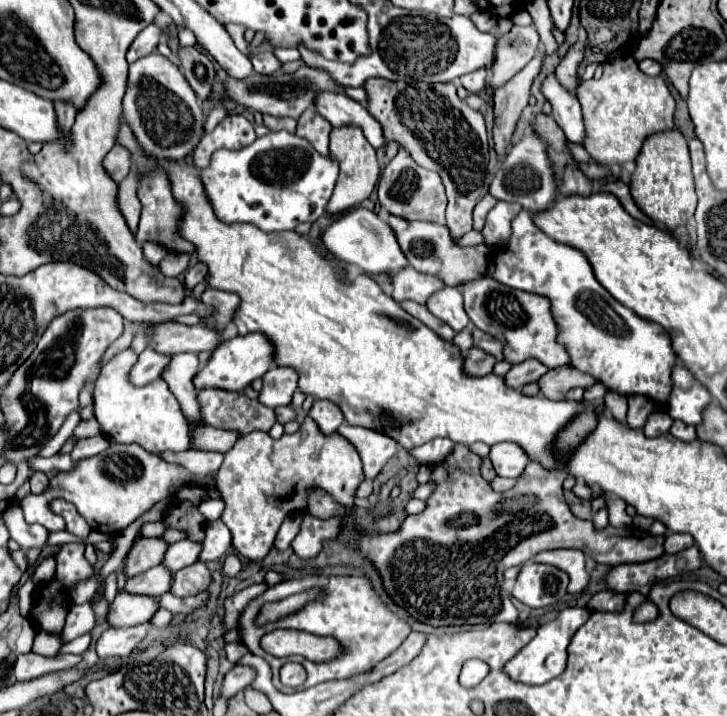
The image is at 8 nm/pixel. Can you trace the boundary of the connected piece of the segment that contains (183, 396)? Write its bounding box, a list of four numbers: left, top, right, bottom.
[163,353,207,433]

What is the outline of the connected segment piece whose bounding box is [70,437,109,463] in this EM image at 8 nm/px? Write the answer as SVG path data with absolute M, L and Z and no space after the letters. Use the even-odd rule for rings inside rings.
M95 437L95 439L85 439L85 441L77 441L75 447L71 451L70 455L74 463L81 459L89 457L95 457L99 453L103 453L105 449L109 447L107 441L101 441L101 437Z

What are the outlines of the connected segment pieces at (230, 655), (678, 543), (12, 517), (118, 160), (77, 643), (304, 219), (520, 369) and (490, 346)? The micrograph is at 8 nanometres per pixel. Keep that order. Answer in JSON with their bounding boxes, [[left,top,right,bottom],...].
[[225,643,248,665],[665,533,693,553],[1,507,47,551],[103,145,133,183],[59,633,91,655],[201,131,339,233],[505,359,549,389],[471,327,505,361]]

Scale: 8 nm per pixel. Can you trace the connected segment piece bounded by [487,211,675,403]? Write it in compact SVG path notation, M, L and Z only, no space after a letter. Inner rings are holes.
M521 211L513 219L511 229L513 229L513 233L511 233L509 241L505 243L505 247L499 249L497 257L493 257L489 261L487 277L493 277L495 281L499 281L507 287L513 287L513 289L545 295L551 301L551 311L559 325L557 342L567 347L569 355L575 359L575 369L593 375L607 389L617 391L621 395L647 395L657 403L667 403L669 389L671 389L669 373L671 373L671 367L675 365L675 353L669 345L669 335L665 333L665 329L661 329L661 325L657 325L653 321L641 319L631 309L617 303L609 295L609 291L603 289L601 283L595 279L593 267L587 261L587 257L579 249L557 243L551 237L547 237L539 227L535 227L529 211ZM501 255L509 257L509 261L505 261L503 265L497 263L497 259Z

